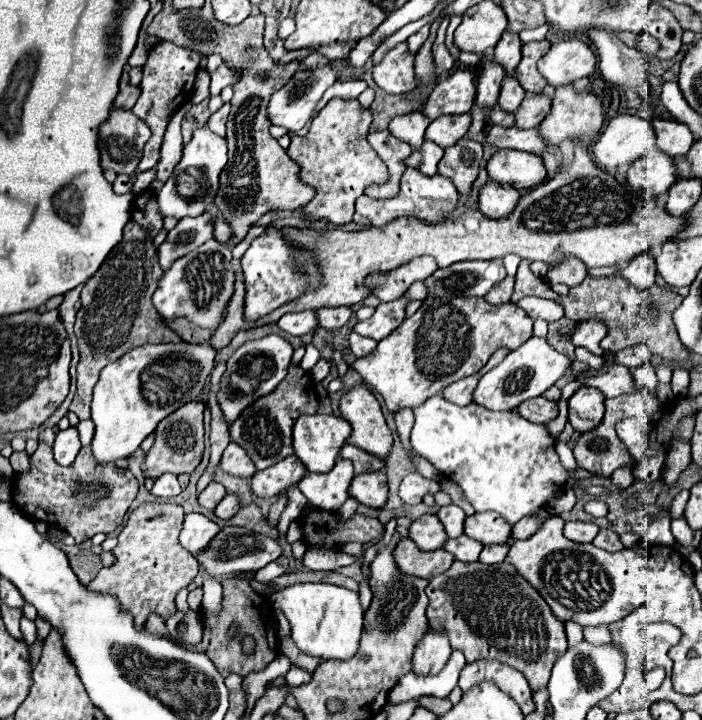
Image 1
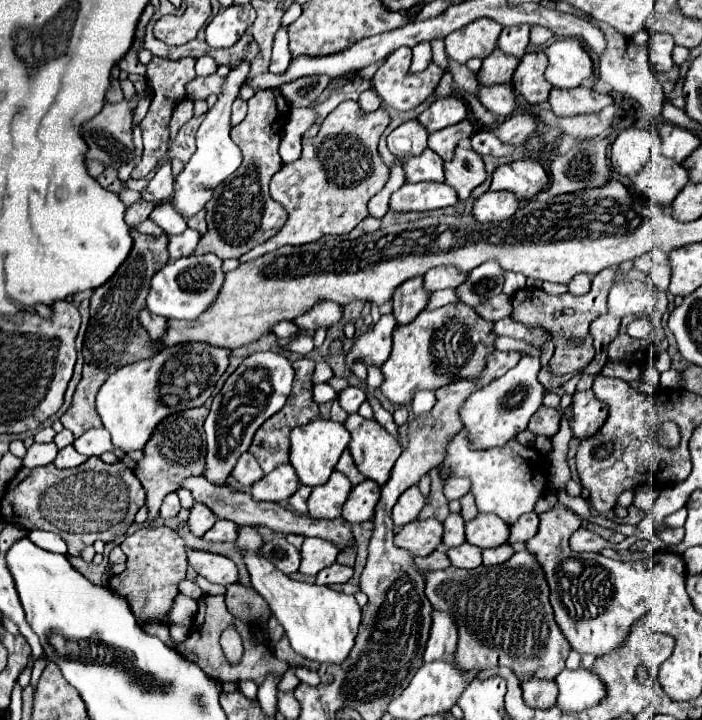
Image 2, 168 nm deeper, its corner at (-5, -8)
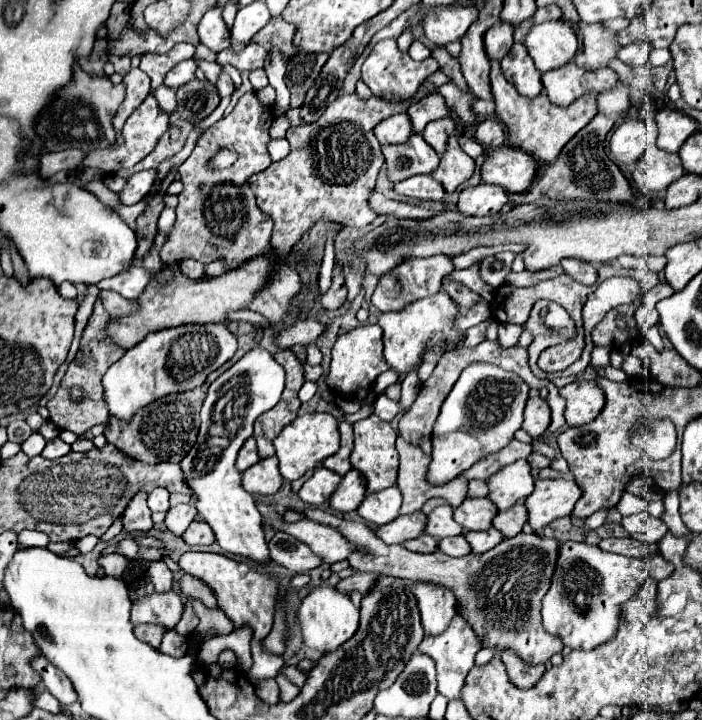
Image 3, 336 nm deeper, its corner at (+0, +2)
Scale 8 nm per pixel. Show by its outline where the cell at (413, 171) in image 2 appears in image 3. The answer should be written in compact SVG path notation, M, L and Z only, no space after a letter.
M412 134L404 144L382 146L382 154L392 182L400 182L416 174L432 174L440 162L440 156L430 144L426 144L422 134Z

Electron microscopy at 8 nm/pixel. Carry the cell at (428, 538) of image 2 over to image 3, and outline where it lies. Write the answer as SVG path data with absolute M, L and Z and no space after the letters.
M424 512L404 514L404 516L398 516L394 522L378 526L376 534L386 544L404 544L404 542L408 542L412 538L418 538L424 532L426 520L428 518L426 518Z

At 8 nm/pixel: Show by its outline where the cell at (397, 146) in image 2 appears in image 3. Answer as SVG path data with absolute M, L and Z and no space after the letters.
M396 114L380 122L374 130L376 138L380 140L382 146L386 144L402 144L406 142L414 132L412 132L412 122L406 114Z

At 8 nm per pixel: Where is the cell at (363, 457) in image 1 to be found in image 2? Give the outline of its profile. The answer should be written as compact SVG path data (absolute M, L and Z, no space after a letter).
M345 450L345 452L341 454L341 458L339 458L335 470L339 470L341 474L345 474L345 476L351 480L351 484L359 484L359 482L365 480L365 476L357 470L357 466L355 466L355 462L353 462L349 450Z

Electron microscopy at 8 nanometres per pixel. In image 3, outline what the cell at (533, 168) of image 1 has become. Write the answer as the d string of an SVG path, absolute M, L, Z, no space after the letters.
M512 146L490 150L482 164L482 182L498 184L508 192L524 192L534 182L538 164L534 156Z

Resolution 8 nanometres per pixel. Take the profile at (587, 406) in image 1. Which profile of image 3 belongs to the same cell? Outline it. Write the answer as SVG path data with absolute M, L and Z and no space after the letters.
M572 382L560 388L560 396L566 400L566 424L584 426L592 422L604 408L604 392L596 382Z

